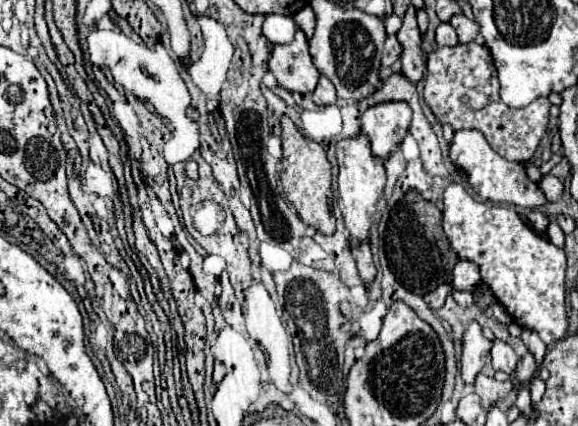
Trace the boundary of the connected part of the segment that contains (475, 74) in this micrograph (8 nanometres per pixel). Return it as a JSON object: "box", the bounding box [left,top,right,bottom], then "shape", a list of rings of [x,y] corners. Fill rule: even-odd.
{"box":[423,43,551,161],"shape":[[[459,43],[455,47],[439,47],[433,53],[427,55],[427,77],[425,79],[425,87],[423,87],[423,99],[429,105],[429,109],[433,111],[433,115],[437,117],[437,121],[441,125],[449,123],[453,129],[475,129],[481,131],[487,139],[487,143],[491,145],[491,149],[495,153],[499,153],[501,157],[505,157],[507,161],[529,161],[547,129],[549,123],[549,107],[551,103],[547,99],[535,99],[533,103],[529,103],[523,109],[511,109],[507,107],[501,97],[499,97],[499,79],[497,79],[497,69],[495,63],[491,61],[491,51],[487,49],[487,45],[481,43]]]}

